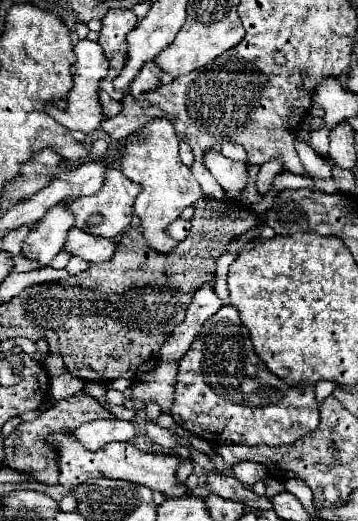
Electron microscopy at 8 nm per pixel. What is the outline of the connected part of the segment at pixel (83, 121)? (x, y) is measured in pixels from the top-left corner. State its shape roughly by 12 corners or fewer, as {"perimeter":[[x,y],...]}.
{"perimeter":[[78,41],[68,109],[48,113],[70,131],[104,119],[98,81],[110,61],[98,43]]}

